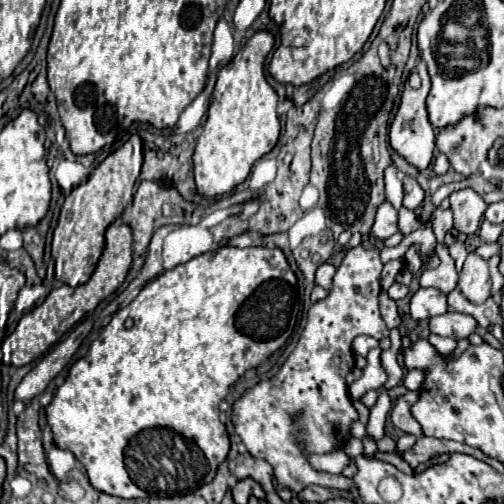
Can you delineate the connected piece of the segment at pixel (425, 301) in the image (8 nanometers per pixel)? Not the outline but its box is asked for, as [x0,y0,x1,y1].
[410,288,448,322]

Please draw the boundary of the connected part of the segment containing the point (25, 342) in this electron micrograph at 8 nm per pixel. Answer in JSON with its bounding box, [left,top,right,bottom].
[2,220,132,366]

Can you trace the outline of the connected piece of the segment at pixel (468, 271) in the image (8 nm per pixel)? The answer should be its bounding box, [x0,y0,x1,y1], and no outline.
[458,252,490,304]

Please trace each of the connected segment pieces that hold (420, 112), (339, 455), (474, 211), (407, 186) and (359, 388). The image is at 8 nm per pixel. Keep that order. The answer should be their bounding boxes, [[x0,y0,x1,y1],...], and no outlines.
[[388,86,434,170],[308,450,350,474],[450,190,486,234],[402,176,424,210],[350,347,386,400]]

